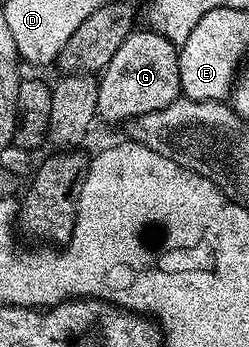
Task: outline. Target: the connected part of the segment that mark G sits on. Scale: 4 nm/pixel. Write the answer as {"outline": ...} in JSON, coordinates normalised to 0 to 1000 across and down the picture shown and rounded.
{"outline":[[[606,84],[534,86],[530,98],[474,130],[458,164],[414,196],[394,236],[386,329],[414,343],[526,349],[618,314],[659,314],[727,271],[723,161],[711,127]]]}

